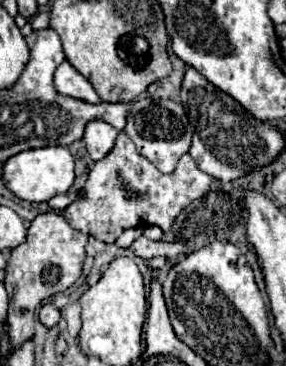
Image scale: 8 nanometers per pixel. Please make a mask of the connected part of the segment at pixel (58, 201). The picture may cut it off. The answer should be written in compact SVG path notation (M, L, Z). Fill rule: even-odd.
M80 190L71 194L57 195L48 202L48 205L52 209L63 209L73 201L79 199L82 196L82 193L83 191Z

